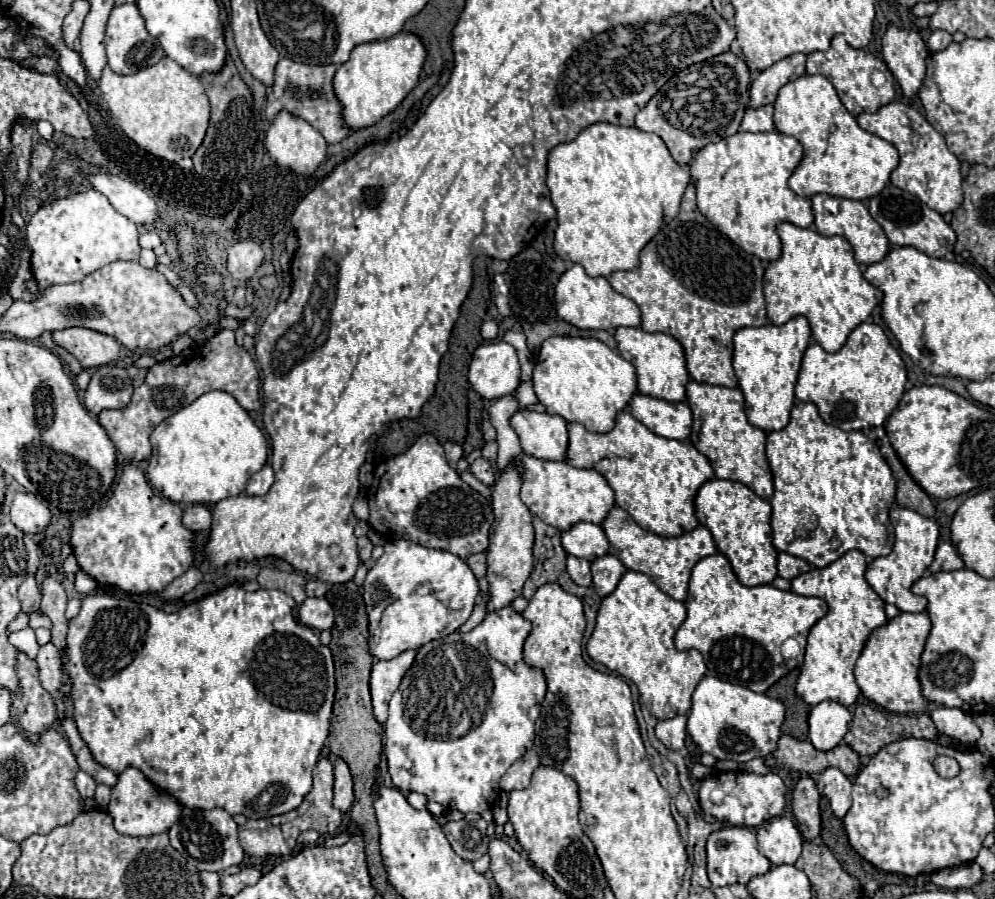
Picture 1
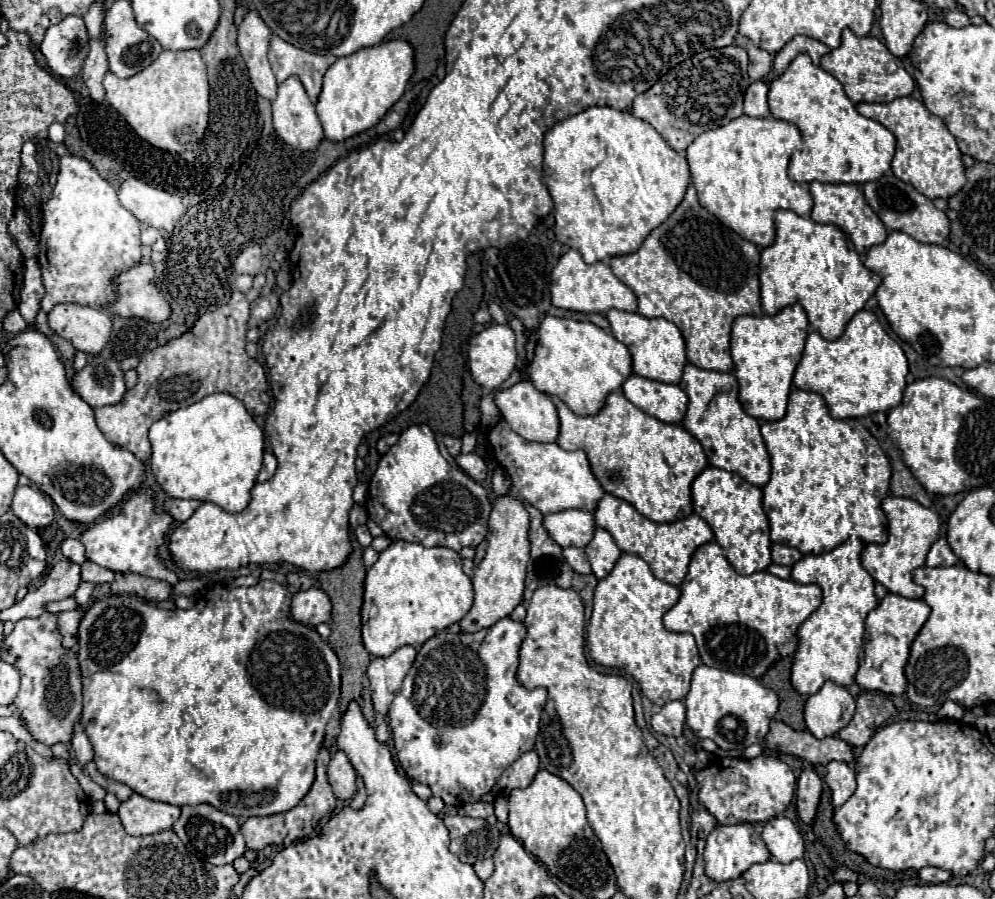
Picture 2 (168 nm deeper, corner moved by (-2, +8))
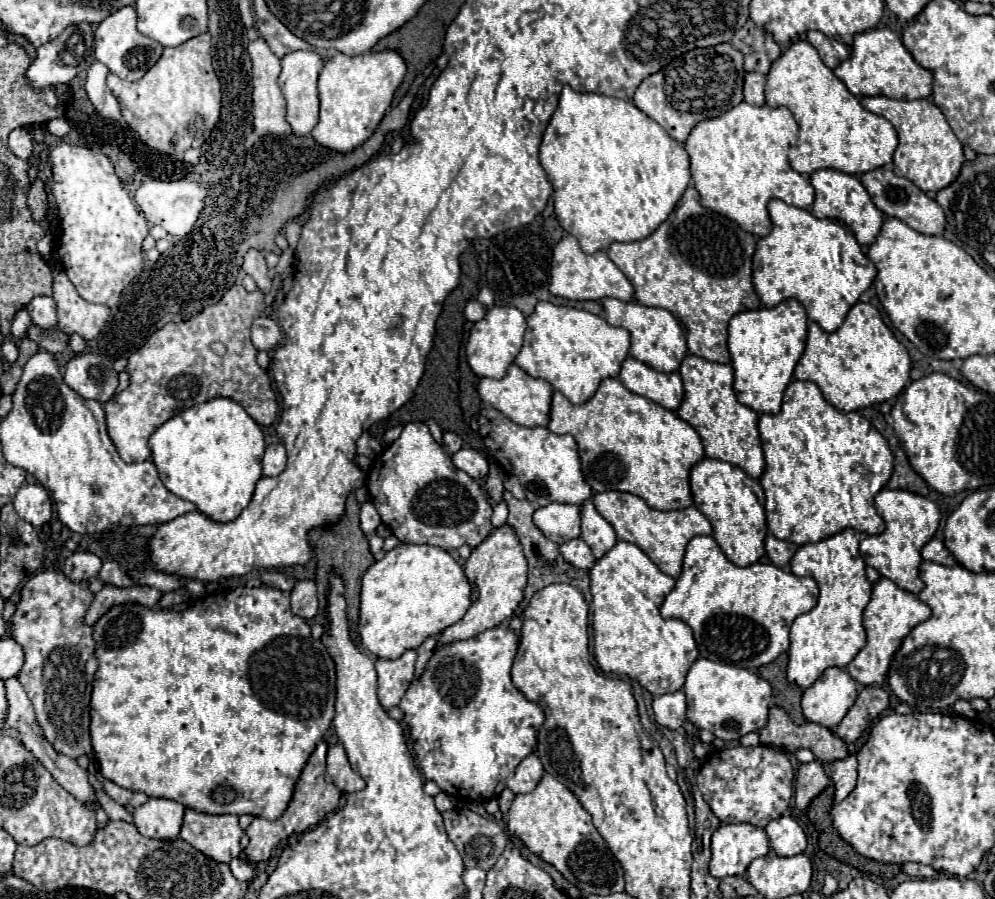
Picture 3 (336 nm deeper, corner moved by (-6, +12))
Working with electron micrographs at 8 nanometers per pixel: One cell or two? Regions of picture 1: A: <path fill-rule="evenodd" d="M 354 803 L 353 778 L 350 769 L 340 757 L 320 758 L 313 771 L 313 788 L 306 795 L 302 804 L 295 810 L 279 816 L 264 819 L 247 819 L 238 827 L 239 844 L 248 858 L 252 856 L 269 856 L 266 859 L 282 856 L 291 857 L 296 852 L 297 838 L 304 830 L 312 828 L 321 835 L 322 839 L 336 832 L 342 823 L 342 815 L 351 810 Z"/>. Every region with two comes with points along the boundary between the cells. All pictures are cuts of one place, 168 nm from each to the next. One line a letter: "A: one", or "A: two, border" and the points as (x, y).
A: two, border (332, 760), (332, 804), (343, 813)

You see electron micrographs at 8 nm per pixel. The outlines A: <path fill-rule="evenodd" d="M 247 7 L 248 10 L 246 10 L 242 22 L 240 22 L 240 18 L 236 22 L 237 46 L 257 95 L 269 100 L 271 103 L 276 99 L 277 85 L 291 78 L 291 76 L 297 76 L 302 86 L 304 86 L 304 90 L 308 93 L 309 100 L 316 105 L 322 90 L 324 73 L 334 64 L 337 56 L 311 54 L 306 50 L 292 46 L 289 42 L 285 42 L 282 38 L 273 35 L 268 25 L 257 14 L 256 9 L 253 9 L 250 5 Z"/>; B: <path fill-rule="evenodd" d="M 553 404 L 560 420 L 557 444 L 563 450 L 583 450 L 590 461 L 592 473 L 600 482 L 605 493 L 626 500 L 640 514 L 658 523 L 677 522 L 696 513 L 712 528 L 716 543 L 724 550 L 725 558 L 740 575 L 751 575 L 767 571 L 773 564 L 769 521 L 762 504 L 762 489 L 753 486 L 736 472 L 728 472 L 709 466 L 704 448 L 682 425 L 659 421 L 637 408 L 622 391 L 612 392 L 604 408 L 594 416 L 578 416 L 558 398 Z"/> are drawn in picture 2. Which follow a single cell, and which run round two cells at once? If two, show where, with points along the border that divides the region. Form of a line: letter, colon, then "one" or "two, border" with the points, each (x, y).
A: two, border (272, 34), (267, 58), (275, 80), (278, 83)
B: two, border (708, 466), (691, 482), (693, 512)

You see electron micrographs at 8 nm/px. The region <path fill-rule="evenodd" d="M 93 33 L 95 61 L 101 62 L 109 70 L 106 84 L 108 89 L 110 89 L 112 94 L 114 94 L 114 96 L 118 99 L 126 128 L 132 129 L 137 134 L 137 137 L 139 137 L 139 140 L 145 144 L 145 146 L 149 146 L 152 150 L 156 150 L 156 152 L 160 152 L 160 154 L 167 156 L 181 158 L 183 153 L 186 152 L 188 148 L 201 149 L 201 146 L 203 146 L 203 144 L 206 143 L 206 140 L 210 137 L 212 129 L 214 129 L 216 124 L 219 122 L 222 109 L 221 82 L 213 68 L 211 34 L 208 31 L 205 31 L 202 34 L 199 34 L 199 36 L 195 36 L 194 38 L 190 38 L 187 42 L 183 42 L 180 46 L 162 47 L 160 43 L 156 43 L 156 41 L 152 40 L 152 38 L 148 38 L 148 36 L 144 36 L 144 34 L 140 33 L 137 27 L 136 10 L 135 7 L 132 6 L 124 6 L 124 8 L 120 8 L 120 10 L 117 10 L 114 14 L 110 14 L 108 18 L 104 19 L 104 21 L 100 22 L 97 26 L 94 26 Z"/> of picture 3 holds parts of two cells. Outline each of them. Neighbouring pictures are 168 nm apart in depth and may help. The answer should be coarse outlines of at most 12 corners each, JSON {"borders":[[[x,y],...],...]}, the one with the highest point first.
{"borders":[[[124,6],[94,26],[94,57],[122,80],[140,80],[164,47]],[[208,31],[140,80],[109,73],[126,128],[181,158],[220,120]]]}

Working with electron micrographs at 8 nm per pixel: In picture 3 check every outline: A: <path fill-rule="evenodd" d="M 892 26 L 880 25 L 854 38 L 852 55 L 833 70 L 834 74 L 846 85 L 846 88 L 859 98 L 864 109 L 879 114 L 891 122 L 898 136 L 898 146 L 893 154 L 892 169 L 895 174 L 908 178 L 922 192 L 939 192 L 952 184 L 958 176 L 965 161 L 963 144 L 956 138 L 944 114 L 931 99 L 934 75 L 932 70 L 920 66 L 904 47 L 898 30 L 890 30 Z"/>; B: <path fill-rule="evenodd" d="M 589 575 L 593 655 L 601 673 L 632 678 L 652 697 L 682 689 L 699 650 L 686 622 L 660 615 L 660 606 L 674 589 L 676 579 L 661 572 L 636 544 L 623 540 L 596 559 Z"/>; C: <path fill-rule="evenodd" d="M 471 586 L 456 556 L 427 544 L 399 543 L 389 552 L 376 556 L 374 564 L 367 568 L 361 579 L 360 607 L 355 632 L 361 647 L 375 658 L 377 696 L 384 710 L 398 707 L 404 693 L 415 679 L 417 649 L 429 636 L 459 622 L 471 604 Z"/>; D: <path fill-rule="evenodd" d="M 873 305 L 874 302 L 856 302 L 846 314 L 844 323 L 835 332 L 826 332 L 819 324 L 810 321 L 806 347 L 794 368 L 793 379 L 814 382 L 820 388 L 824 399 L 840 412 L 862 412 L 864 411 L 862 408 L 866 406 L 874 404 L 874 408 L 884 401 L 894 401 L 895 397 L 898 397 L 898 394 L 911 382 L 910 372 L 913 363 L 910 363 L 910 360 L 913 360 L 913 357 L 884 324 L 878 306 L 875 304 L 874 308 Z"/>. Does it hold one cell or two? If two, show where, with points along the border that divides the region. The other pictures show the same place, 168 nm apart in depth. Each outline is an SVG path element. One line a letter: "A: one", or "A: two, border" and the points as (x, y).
A: two, border (929, 98), (898, 99), (886, 95), (864, 95), (859, 99)
B: one
C: two, border (416, 649), (406, 649), (394, 659), (375, 658)
D: one

